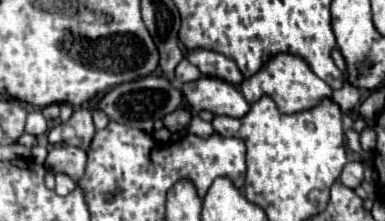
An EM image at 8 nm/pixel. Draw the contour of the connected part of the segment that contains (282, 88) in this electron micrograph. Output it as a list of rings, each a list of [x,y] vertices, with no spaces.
[[[277,55],[277,57],[273,57],[271,61],[267,61],[267,65],[259,73],[255,73],[249,79],[245,79],[239,85],[239,89],[241,89],[243,97],[249,103],[257,101],[261,95],[273,97],[273,101],[277,103],[279,111],[287,113],[287,115],[311,109],[317,103],[321,103],[323,99],[331,99],[331,93],[333,93],[331,87],[323,79],[319,79],[301,57],[293,57],[293,55]]]

